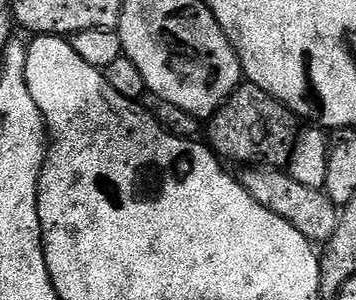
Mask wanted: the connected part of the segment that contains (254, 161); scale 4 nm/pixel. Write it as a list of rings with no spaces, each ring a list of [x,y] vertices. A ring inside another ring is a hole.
[[[240,83],[238,90],[225,101],[205,124],[205,143],[220,161],[232,160],[242,166],[286,169],[293,142],[301,131],[294,112],[256,84]]]

